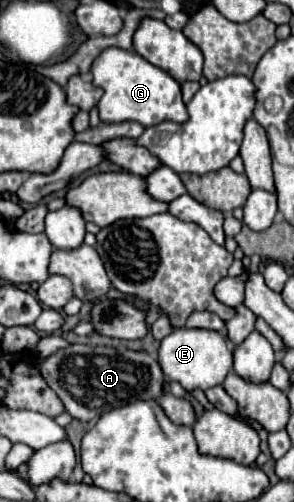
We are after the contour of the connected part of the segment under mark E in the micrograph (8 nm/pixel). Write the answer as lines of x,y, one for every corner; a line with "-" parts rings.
175,328
161,342
159,364
163,368
163,374
169,380
179,382
187,392
195,388
207,390
207,388
223,384
225,376
233,370
233,350
229,348
229,342
221,332

